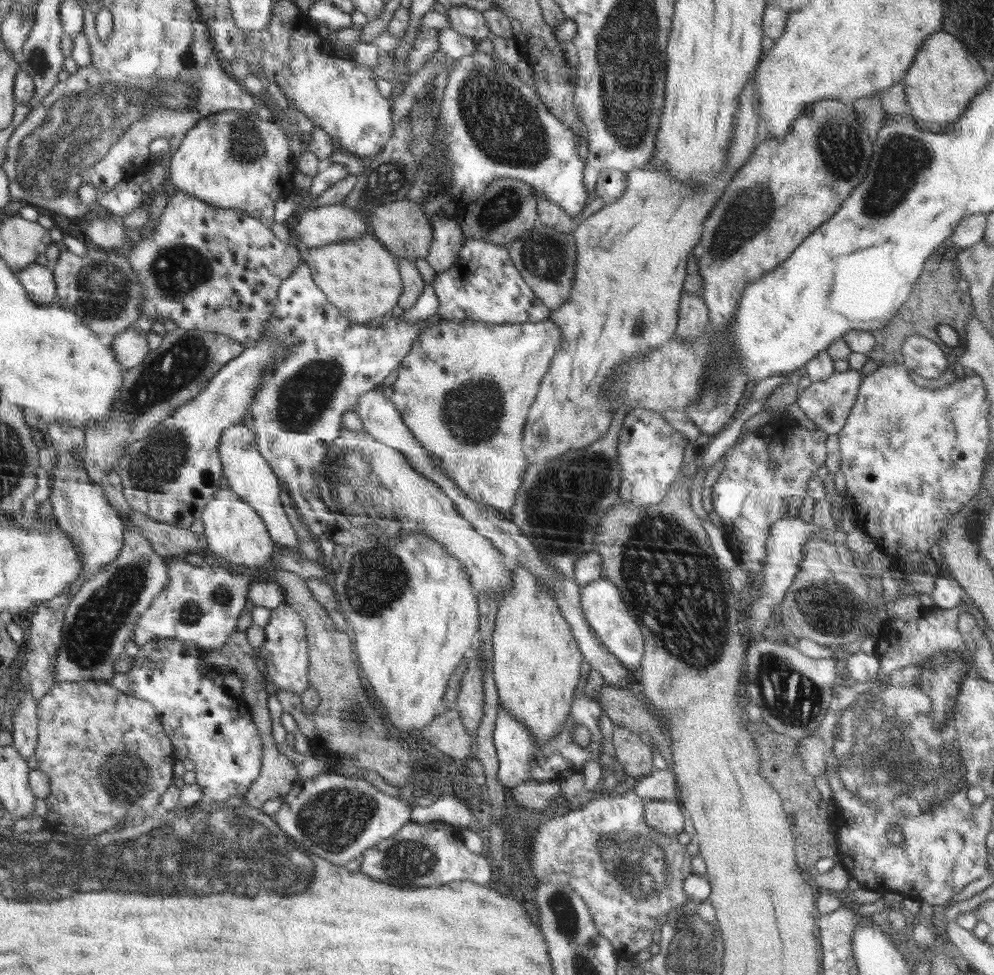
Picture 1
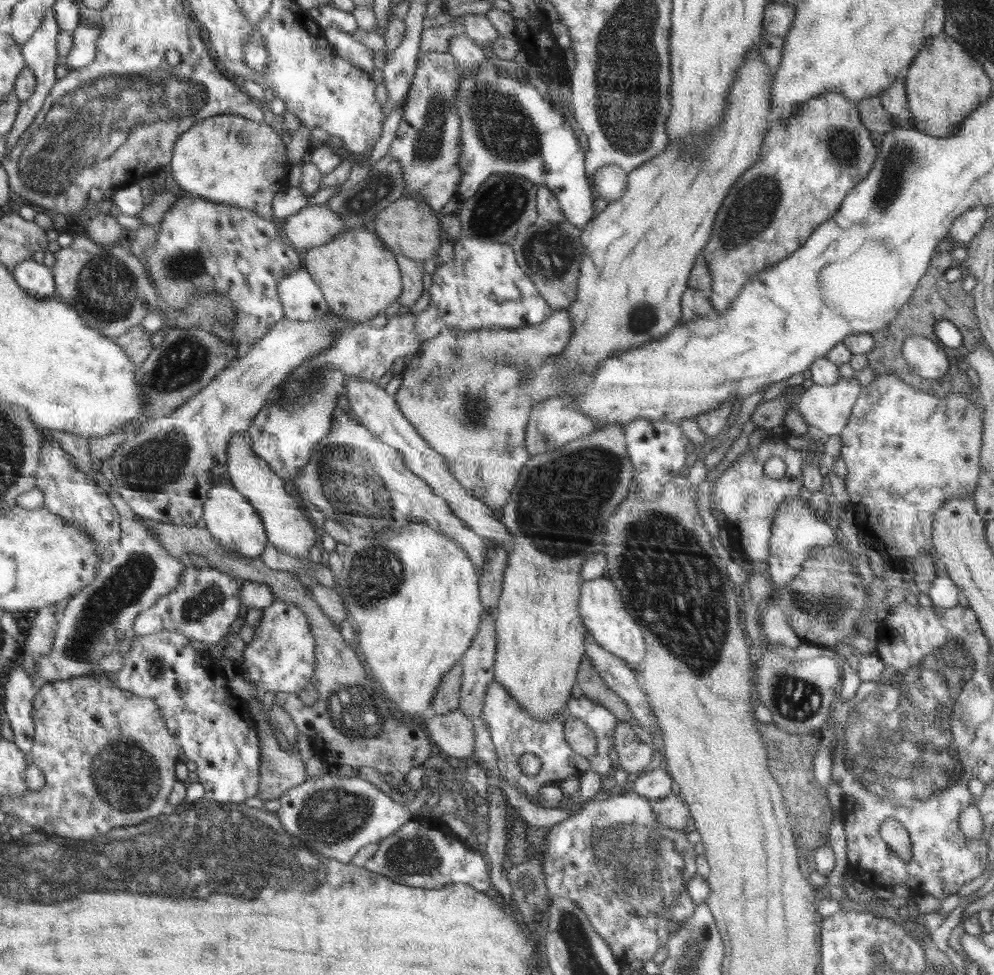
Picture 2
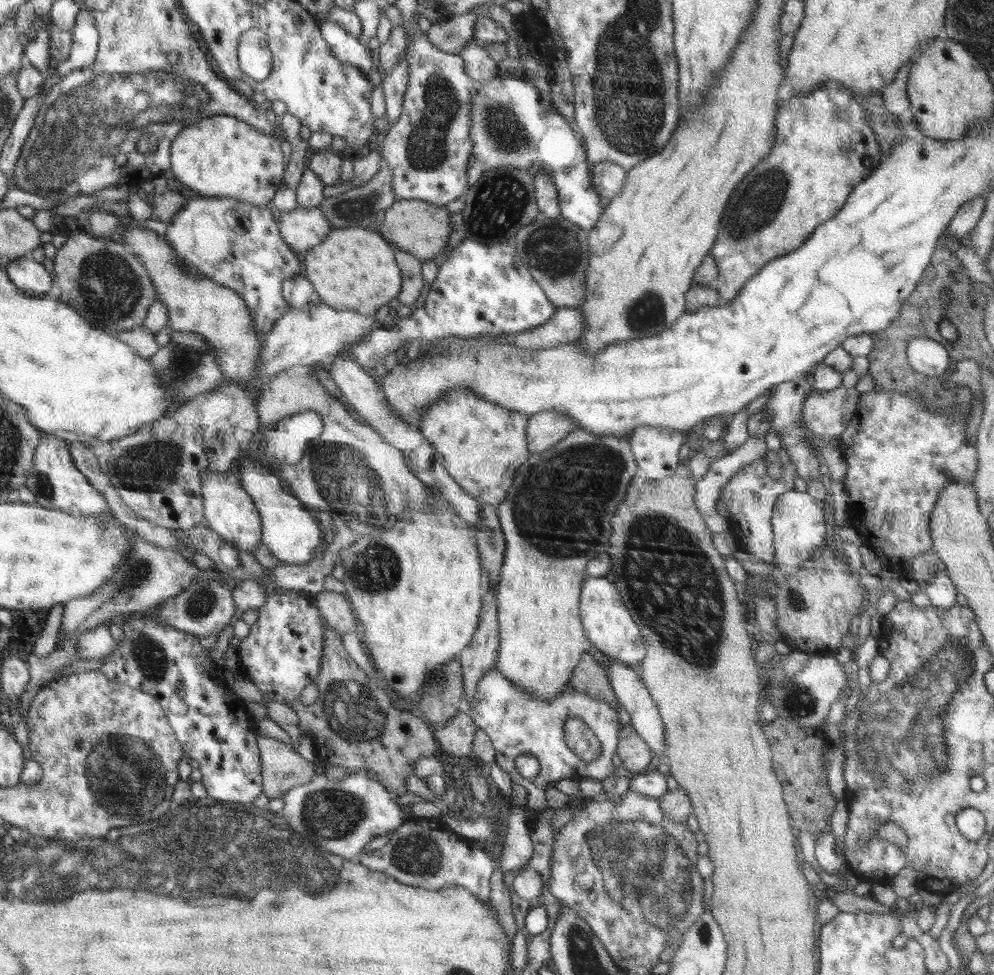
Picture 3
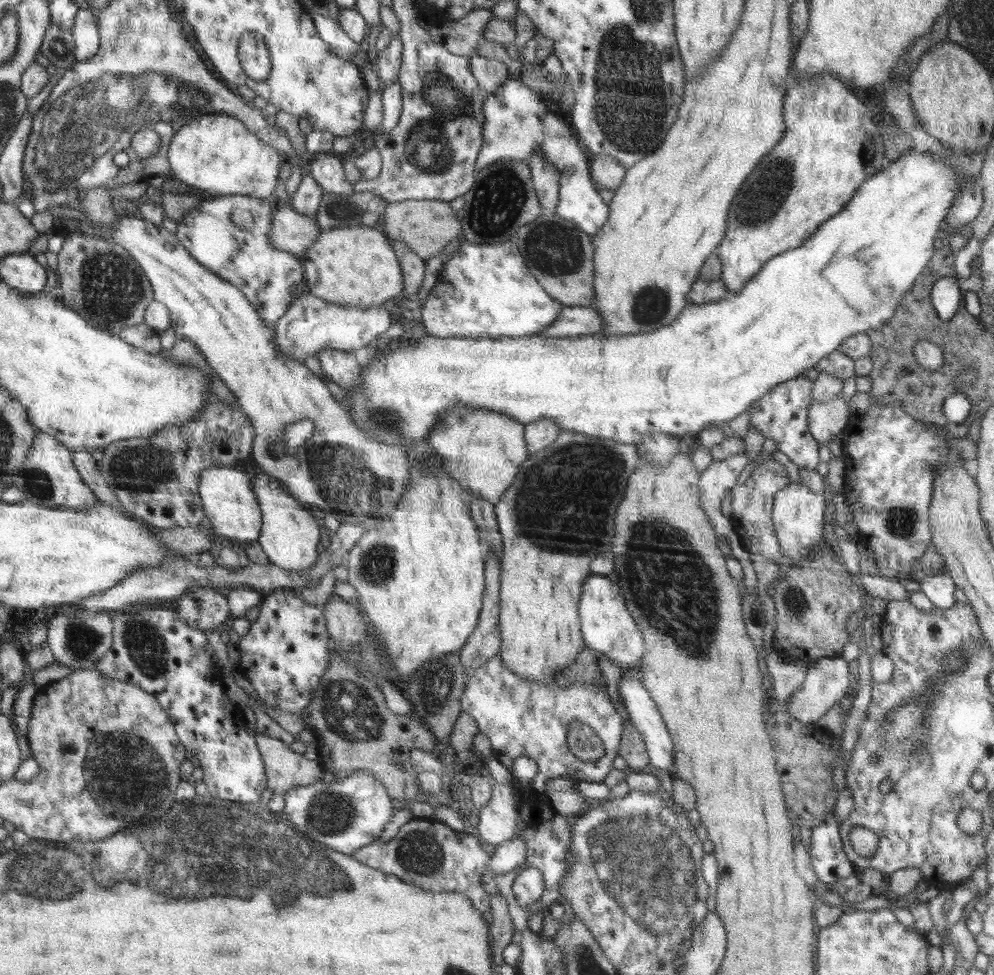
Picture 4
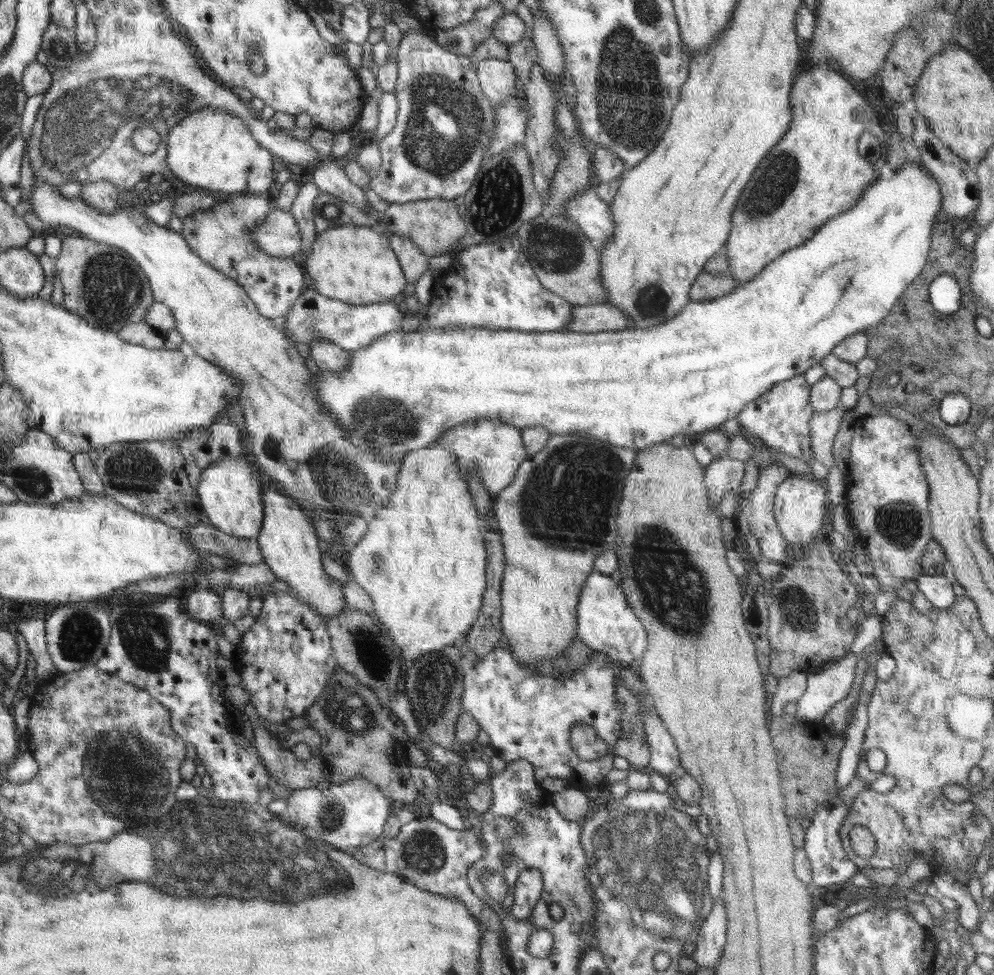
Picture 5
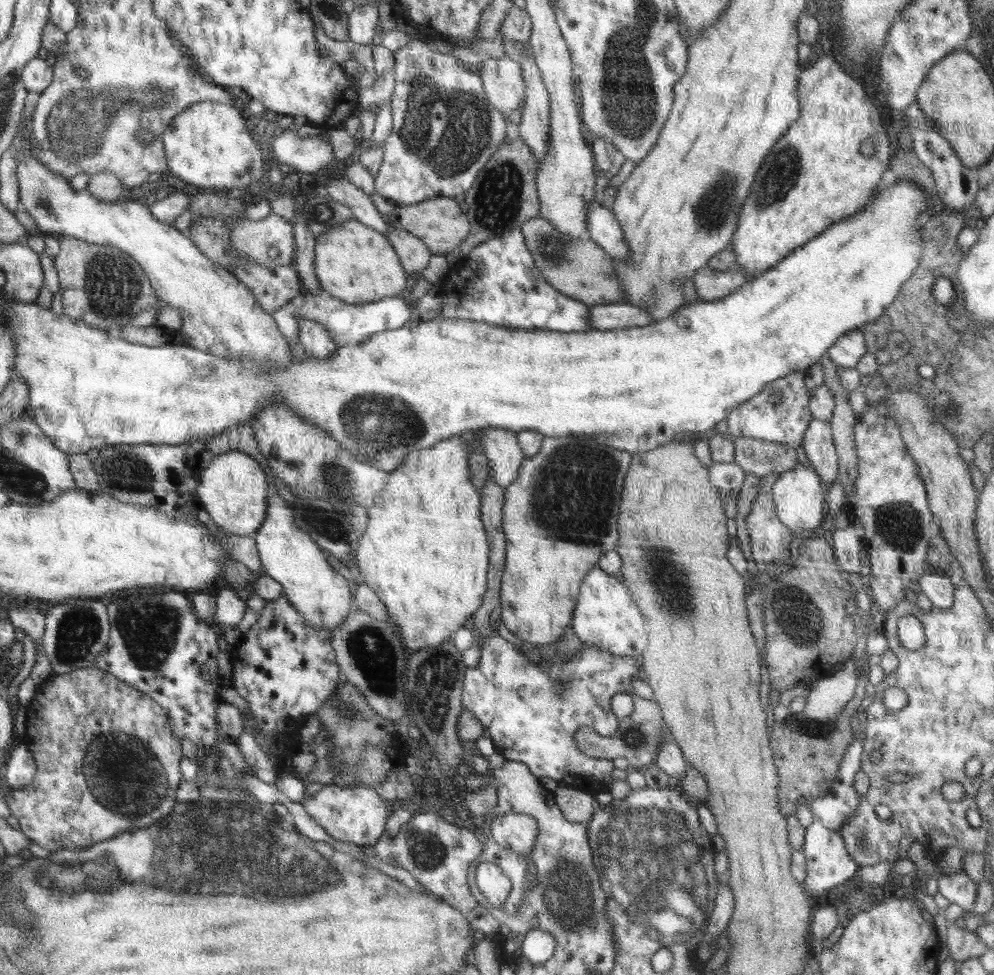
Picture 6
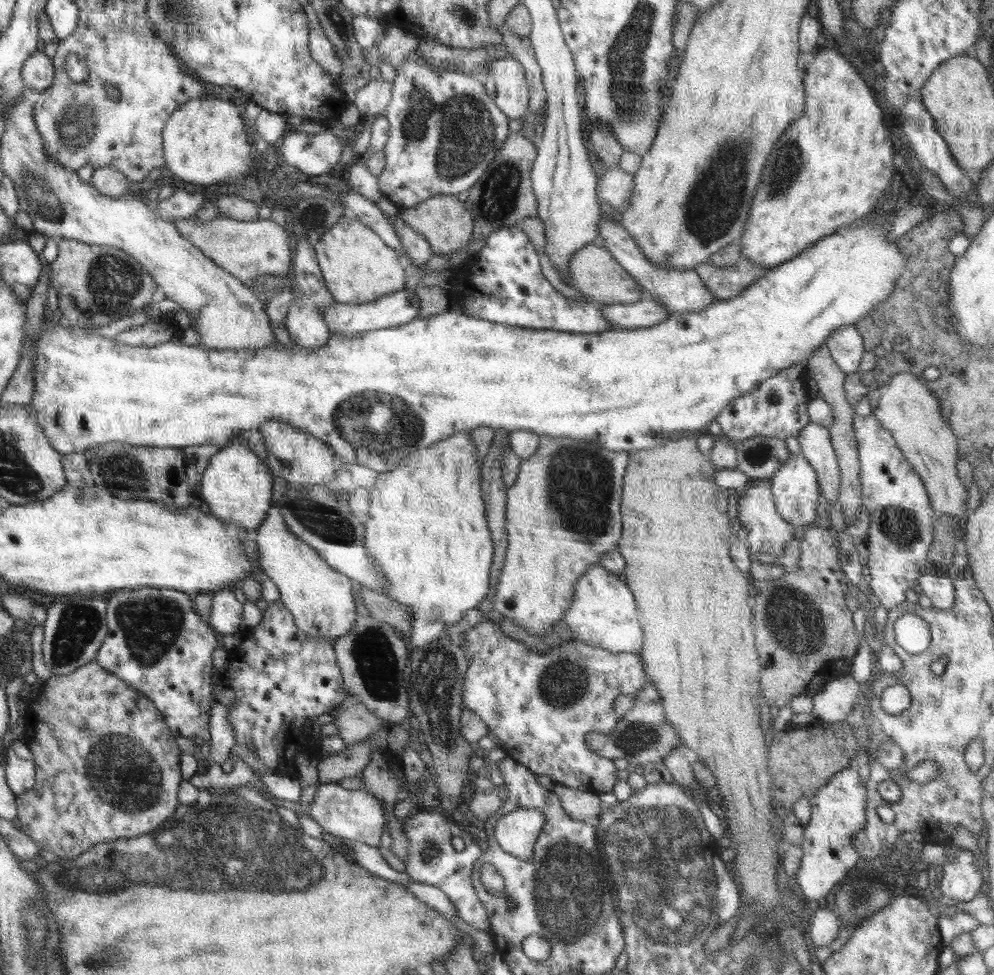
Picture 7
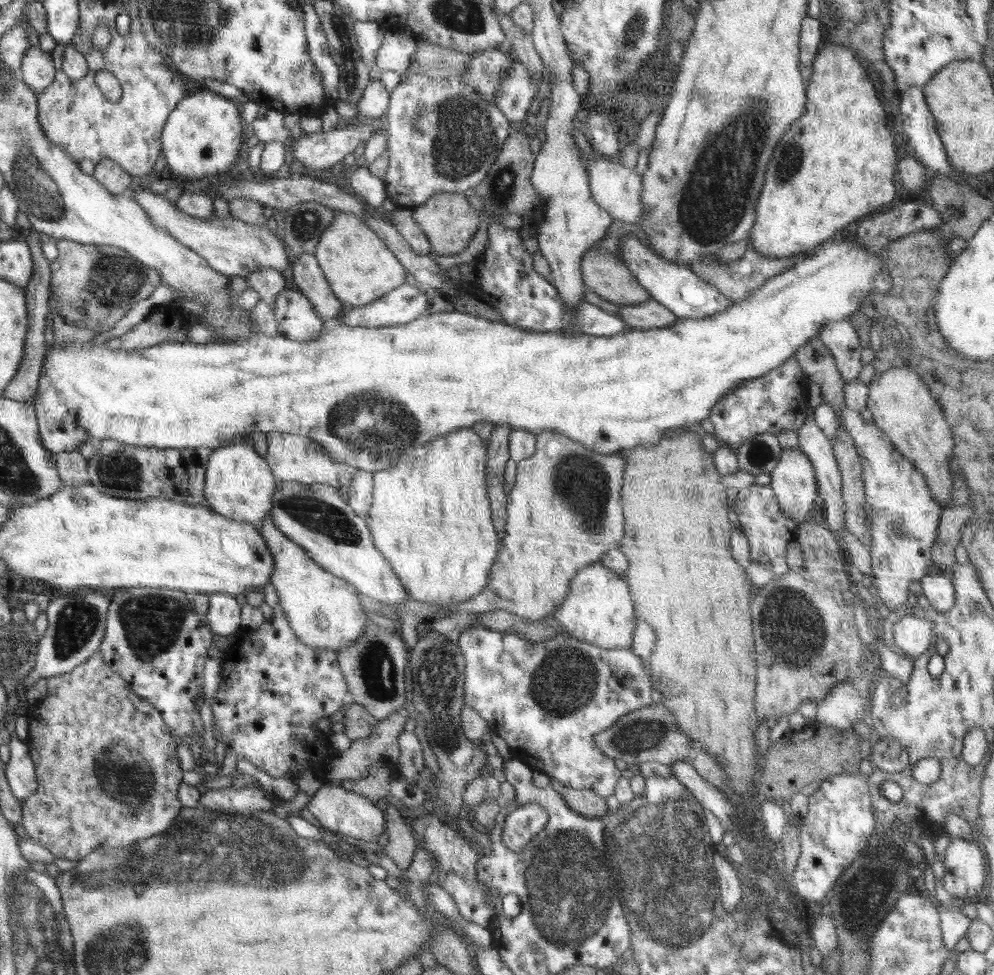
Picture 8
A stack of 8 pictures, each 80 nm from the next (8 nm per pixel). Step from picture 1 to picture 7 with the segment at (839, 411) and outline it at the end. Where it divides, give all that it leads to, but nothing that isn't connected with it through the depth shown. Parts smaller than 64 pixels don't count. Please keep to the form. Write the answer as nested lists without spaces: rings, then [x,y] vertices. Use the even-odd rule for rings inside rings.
[[[810,421],[797,436],[801,454],[814,467],[826,510],[837,502],[841,474],[829,430]]]

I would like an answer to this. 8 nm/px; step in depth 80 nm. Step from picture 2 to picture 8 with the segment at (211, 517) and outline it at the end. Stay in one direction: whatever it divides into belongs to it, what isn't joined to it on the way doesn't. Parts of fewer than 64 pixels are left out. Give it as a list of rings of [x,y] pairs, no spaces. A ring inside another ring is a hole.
[[[242,439],[238,440],[238,444],[232,442],[230,445],[214,449],[205,467],[203,486],[203,495],[210,503],[209,507],[237,522],[259,526],[258,520],[264,518],[273,507],[270,500],[275,496],[276,490],[275,476],[272,476],[271,465],[266,464],[266,461],[254,452],[252,446],[242,444]]]

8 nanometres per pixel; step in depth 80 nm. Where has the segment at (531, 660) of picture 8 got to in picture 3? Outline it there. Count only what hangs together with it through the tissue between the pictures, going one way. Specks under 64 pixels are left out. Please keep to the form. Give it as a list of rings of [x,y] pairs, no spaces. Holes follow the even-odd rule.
[[[496,666],[490,671],[484,673],[479,680],[475,696],[468,697],[468,710],[466,710],[476,723],[477,728],[484,730],[495,748],[495,762],[497,765],[510,775],[511,781],[518,786],[524,786],[528,790],[528,810],[544,810],[547,809],[547,801],[545,800],[545,790],[553,786],[556,782],[562,779],[594,778],[603,780],[609,777],[612,773],[619,772],[611,758],[617,753],[617,742],[622,724],[618,721],[616,709],[612,708],[607,702],[594,698],[584,692],[578,692],[574,689],[572,693],[568,690],[561,692],[556,698],[547,700],[547,698],[537,698],[533,696],[533,692],[523,692],[517,685],[510,682],[508,678],[502,676]],[[571,718],[579,718],[583,720],[589,727],[585,728],[583,733],[588,743],[590,753],[594,750],[602,748],[601,755],[595,760],[585,762],[574,752],[569,749],[564,739],[564,723]],[[520,755],[534,755],[540,763],[539,773],[535,777],[522,776],[515,767],[515,760]]]

